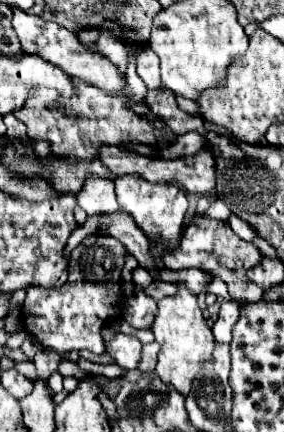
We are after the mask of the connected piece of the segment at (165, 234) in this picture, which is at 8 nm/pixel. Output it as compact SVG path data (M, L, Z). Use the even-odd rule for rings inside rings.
M121 175L115 179L115 195L117 195L119 207L127 209L127 213L135 217L139 229L143 229L147 237L159 235L159 241L167 249L179 243L183 219L185 219L189 203L187 203L185 191L177 183L149 183L147 179L139 175Z

